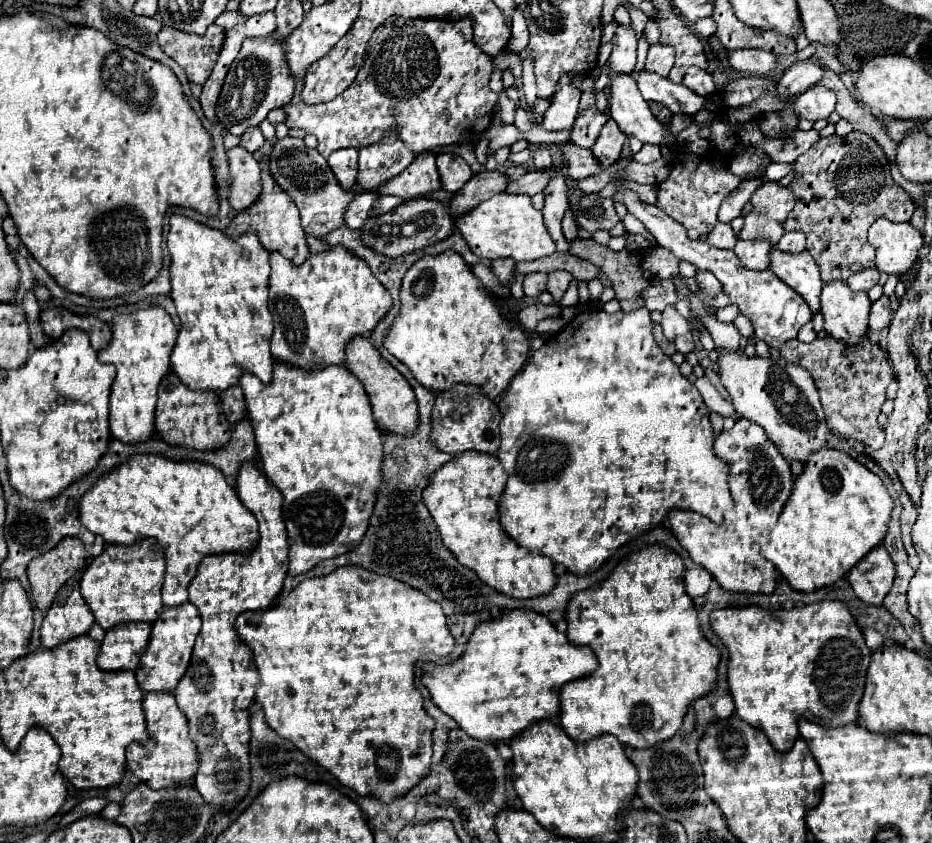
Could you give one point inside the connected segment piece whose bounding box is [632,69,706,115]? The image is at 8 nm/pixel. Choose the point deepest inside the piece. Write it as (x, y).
(678, 98)

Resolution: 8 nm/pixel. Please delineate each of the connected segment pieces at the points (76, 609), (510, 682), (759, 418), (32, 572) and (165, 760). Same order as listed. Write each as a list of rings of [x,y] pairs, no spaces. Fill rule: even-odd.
[[[72,589],[62,601],[54,601],[44,615],[40,627],[42,645],[52,649],[62,641],[88,633],[90,625],[94,623],[94,615],[80,595],[80,589]]]
[[[512,609],[504,611],[500,617],[478,623],[474,633],[470,635],[464,653],[448,663],[422,663],[422,685],[430,691],[434,705],[438,705],[446,715],[450,715],[460,729],[464,729],[474,739],[484,739],[488,743],[508,741],[522,729],[530,725],[530,721],[550,719],[558,713],[558,693],[560,685],[592,673],[596,669],[596,655],[590,647],[574,645],[560,633],[542,613],[532,609]]]
[[[718,351],[720,379],[728,389],[734,409],[740,417],[746,417],[760,425],[768,439],[778,447],[778,451],[788,461],[808,461],[808,453],[828,445],[828,427],[824,419],[824,411],[820,405],[820,397],[816,385],[808,371],[788,365],[784,359],[762,359],[748,357],[744,351]],[[774,369],[774,377],[772,377]]]
[[[64,537],[54,549],[38,555],[28,563],[28,581],[32,599],[38,609],[46,611],[54,601],[56,591],[70,579],[80,577],[88,565],[84,543],[78,537]]]
[[[164,691],[144,693],[142,707],[144,707],[146,723],[148,723],[148,743],[146,745],[130,745],[126,749],[128,769],[152,789],[192,783],[192,777],[196,775],[196,761],[198,761],[196,745],[188,737],[186,717],[178,709],[174,695],[164,693]]]

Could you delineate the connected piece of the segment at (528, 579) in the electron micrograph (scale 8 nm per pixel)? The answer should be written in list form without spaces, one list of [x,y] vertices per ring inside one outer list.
[[[468,451],[444,463],[430,479],[422,499],[436,521],[442,543],[456,559],[472,569],[486,585],[508,597],[526,599],[550,593],[556,575],[552,559],[514,543],[500,527],[498,497],[504,489],[506,473],[496,455]]]

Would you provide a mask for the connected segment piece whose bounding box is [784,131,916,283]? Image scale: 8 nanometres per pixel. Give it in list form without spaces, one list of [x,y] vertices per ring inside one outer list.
[[[852,131],[844,137],[830,135],[826,139],[818,139],[812,145],[812,149],[808,149],[808,153],[800,155],[794,161],[794,169],[796,169],[796,177],[790,183],[790,187],[796,197],[796,207],[788,215],[784,229],[786,231],[798,229],[798,231],[806,233],[806,249],[812,253],[824,283],[834,281],[834,279],[846,281],[852,273],[874,267],[874,251],[866,239],[866,231],[876,219],[886,217],[886,219],[900,223],[900,221],[910,221],[910,217],[914,213],[916,205],[912,203],[908,193],[892,181],[892,175],[888,169],[888,159],[886,159],[882,147],[870,135],[866,135],[862,131]]]

